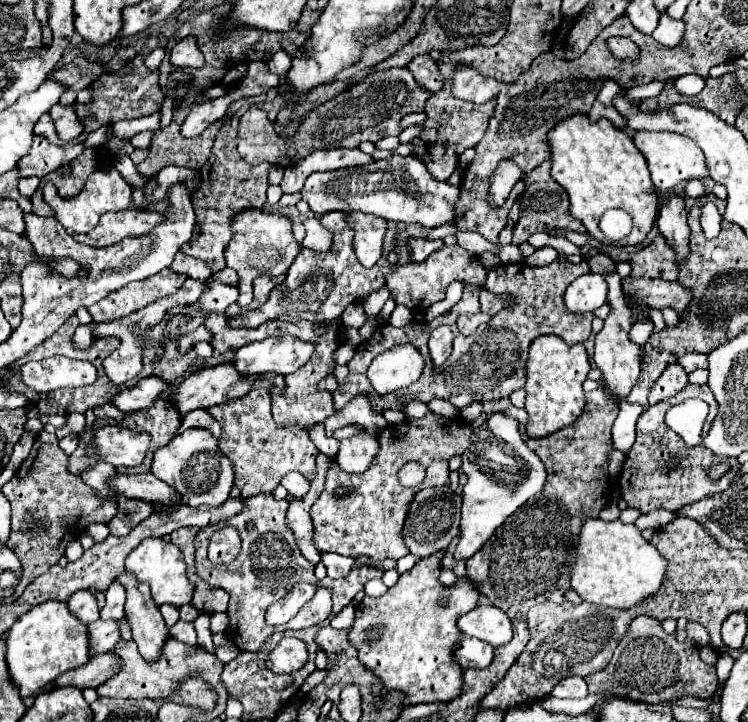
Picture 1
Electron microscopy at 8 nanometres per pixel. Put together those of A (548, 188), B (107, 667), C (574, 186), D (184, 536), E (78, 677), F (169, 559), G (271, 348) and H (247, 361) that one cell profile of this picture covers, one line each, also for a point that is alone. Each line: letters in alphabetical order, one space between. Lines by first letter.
A
B E
C
D
F
G H

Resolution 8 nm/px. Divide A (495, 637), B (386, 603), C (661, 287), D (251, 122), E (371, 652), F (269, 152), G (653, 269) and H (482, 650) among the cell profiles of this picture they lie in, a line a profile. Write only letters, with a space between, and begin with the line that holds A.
A
B E
C
D F
G
H

